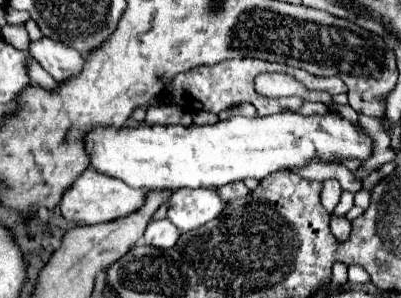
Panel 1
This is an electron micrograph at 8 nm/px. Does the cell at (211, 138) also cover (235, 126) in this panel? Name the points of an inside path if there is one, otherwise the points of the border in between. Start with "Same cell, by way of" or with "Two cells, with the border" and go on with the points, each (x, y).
Same cell, by way of (223, 132)

